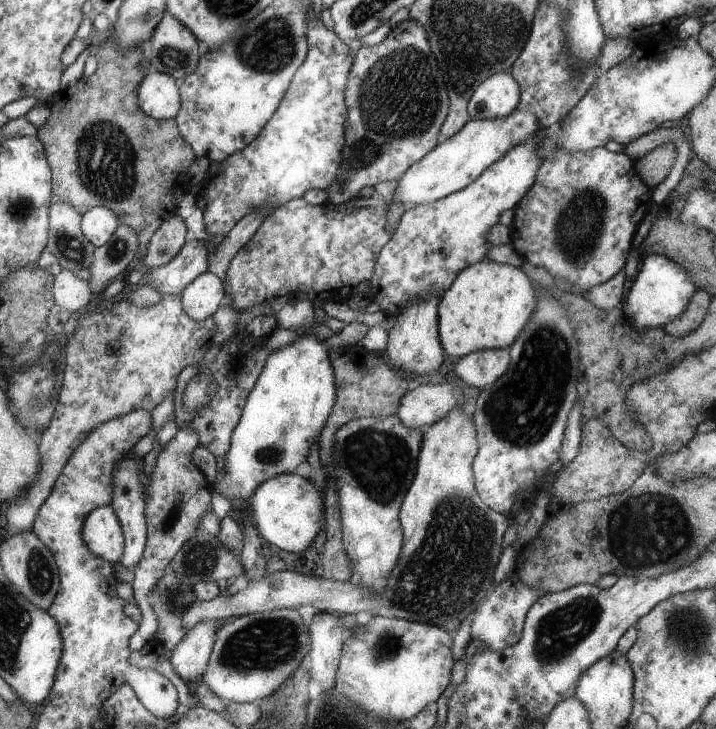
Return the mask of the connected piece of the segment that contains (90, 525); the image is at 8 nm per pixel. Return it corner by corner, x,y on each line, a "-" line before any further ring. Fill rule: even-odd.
110,506
95,508
85,519
85,544
94,554
116,564
125,552
125,535
117,513

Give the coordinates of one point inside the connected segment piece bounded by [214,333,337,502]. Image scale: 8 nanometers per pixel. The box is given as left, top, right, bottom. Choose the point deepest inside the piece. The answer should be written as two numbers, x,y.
292,400

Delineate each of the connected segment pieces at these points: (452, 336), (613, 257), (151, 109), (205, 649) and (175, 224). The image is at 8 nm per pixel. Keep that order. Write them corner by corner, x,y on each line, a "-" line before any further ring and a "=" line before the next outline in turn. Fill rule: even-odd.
488,258
465,268
441,298
440,331
446,354
462,358
473,352
508,349
537,310
538,290
520,267
=
558,149
553,155
548,155
537,172
536,182
526,192
521,202
517,204
514,211
514,220
510,226
511,243
517,254
523,261
530,261
533,265
545,268
553,277
562,277
570,281
572,285
571,292
581,294
597,284
604,284
613,276
623,273
627,257
630,252
630,242
633,242
634,232
640,224
640,220
646,216
646,212
652,208
652,194
646,188
646,182
640,180
640,173
636,169
636,163
632,158
624,153
612,153
604,150
595,152
567,153
=
150,71
138,87
140,107
159,121
173,119
181,110
181,89
169,74
=
207,620
191,628
171,652
170,660
178,676
194,686
205,674
216,638
216,622
=
175,214
170,219
166,219
150,239
148,252
142,262
151,269
169,263
185,246
187,232
182,217

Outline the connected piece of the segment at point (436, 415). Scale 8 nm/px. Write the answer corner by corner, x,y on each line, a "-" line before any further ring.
421,384
418,388
408,390
395,415
411,429
423,430
445,418
458,405
452,394
454,385

